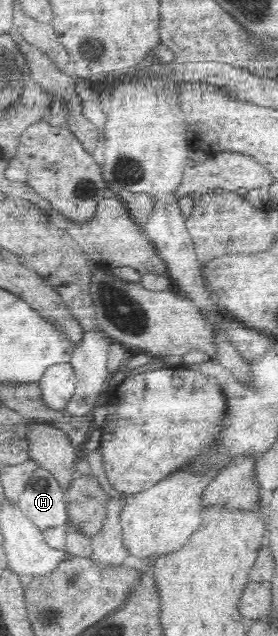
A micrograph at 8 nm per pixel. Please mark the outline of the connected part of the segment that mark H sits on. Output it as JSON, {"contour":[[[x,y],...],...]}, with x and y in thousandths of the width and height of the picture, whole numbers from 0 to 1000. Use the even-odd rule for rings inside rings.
{"contour":[[[144,733],[119,742],[61,791],[76,805],[144,835],[169,833],[241,822],[230,774],[191,745]]]}

